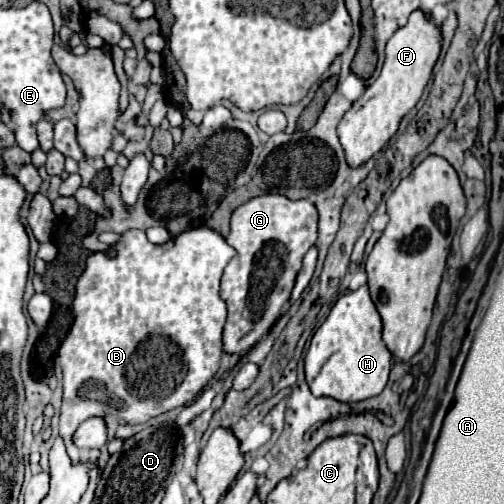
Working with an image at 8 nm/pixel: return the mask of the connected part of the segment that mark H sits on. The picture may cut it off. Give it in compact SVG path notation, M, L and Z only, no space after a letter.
M362 286L354 292L342 294L336 304L332 306L326 322L314 332L310 348L304 358L304 372L306 372L306 382L312 390L314 396L328 396L340 402L360 402L372 396L378 396L386 382L388 382L388 372L392 368L392 356L382 342L382 320L380 314L368 294L368 286Z

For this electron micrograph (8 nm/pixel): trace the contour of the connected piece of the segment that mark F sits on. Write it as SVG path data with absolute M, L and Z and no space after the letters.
M414 10L408 24L394 32L386 44L386 60L380 76L366 88L366 92L352 104L338 124L338 138L344 148L350 166L364 164L374 156L398 130L400 120L418 104L422 92L432 76L432 68L442 50L440 26L432 22L432 16Z

